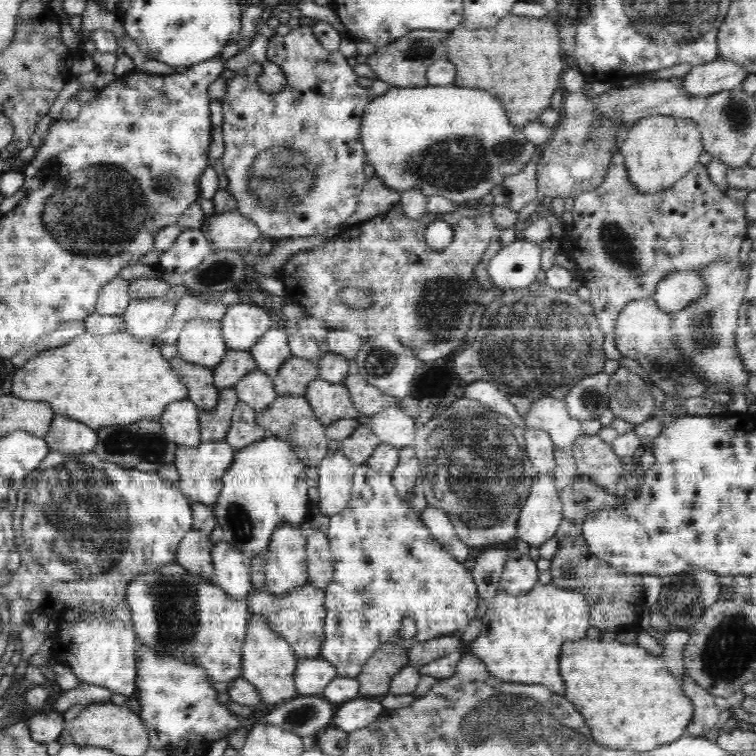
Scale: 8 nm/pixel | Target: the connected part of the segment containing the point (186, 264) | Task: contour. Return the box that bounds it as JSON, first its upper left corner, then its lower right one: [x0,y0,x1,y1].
[157,228,211,274]

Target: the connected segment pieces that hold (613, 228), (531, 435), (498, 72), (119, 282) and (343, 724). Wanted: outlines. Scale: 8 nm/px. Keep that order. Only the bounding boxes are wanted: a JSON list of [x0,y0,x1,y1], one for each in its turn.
[[560,149,747,334],[525,427,556,473],[446,14,567,131],[95,276,131,317],[332,696,384,733]]

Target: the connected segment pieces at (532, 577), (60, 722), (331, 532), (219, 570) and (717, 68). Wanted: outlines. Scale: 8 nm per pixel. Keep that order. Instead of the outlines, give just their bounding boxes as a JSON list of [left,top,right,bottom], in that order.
[[499,548,538,595],[26,710,67,743],[318,463,480,678],[211,540,253,600],[684,58,748,96]]

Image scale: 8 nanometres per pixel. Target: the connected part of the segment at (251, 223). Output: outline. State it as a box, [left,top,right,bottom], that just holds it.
[209,211,263,251]

